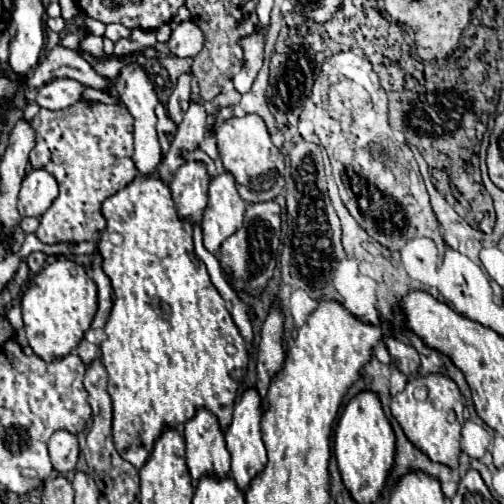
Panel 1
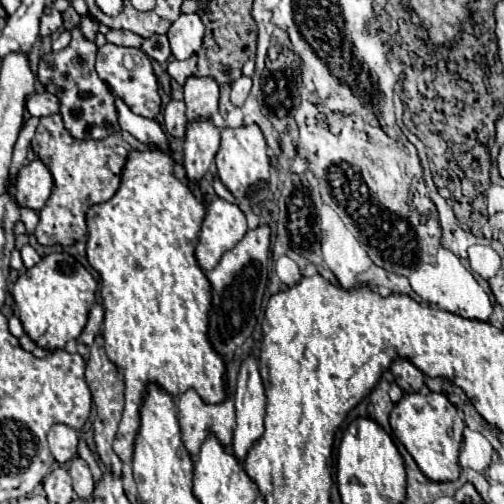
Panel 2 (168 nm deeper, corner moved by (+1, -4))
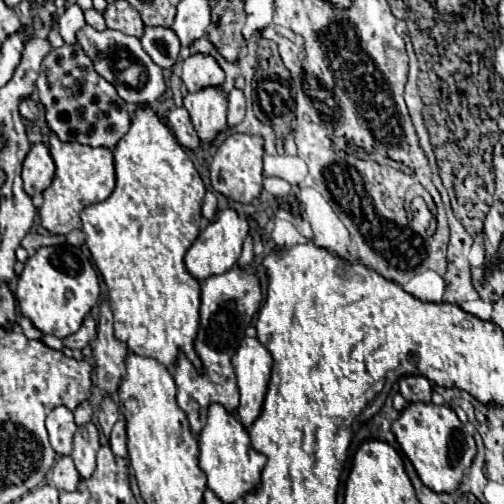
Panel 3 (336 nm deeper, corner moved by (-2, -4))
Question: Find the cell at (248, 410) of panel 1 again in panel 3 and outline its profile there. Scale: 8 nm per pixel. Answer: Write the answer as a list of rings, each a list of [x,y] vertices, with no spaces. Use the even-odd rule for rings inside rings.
[[[244,336],[236,354],[232,356],[232,366],[240,390],[238,418],[248,428],[262,410],[266,386],[270,380],[272,358],[270,352],[258,342],[258,338]]]

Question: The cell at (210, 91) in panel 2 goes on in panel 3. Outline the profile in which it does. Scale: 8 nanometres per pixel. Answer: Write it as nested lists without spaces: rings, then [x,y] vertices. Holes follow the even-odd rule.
[[[192,54],[182,62],[182,82],[188,92],[202,90],[206,86],[220,86],[224,82],[224,70],[210,54]]]

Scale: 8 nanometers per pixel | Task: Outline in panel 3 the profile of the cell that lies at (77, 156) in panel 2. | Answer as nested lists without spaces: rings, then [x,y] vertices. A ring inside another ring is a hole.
[[[54,134],[48,138],[48,148],[50,154],[56,162],[56,176],[52,184],[44,190],[44,202],[38,210],[42,226],[52,232],[52,234],[68,234],[74,228],[80,228],[80,210],[84,206],[90,206],[94,202],[106,200],[114,186],[116,186],[116,176],[114,176],[114,158],[112,152],[106,148],[92,148],[92,146],[82,146],[78,142],[60,142]]]

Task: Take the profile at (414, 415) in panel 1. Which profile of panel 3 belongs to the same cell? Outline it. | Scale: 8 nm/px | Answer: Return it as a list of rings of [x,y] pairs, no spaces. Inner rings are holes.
[[[408,404],[400,418],[394,420],[392,432],[406,454],[406,458],[416,468],[416,474],[420,480],[432,490],[432,492],[446,492],[452,494],[464,474],[470,470],[472,460],[476,456],[476,442],[474,436],[468,432],[466,424],[458,420],[458,416],[448,406],[436,406],[436,404]]]

